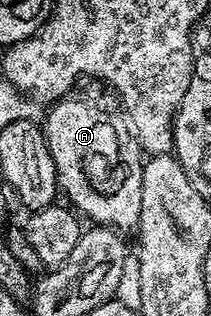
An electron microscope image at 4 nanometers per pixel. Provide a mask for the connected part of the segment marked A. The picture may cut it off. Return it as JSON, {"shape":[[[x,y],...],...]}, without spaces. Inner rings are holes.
{"shape":[[[76,94],[53,104],[42,127],[44,141],[52,149],[59,191],[65,192],[67,203],[77,213],[88,215],[93,225],[135,229],[142,210],[144,160],[128,121],[119,111],[111,112],[92,100],[79,100]]]}

